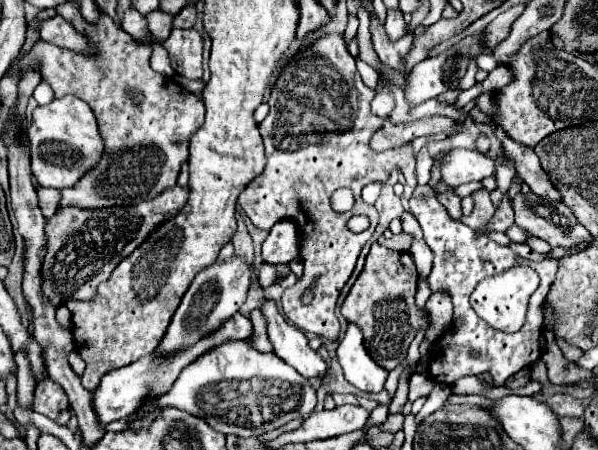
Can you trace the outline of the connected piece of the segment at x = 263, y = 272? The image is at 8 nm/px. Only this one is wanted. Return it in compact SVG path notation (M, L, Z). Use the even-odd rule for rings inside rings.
M263 264L263 266L259 268L259 284L261 284L263 288L271 286L271 284L275 282L275 274L277 274L279 270L285 270L285 276L289 274L289 266L287 266L287 264L285 264L285 266L271 266L271 264Z

